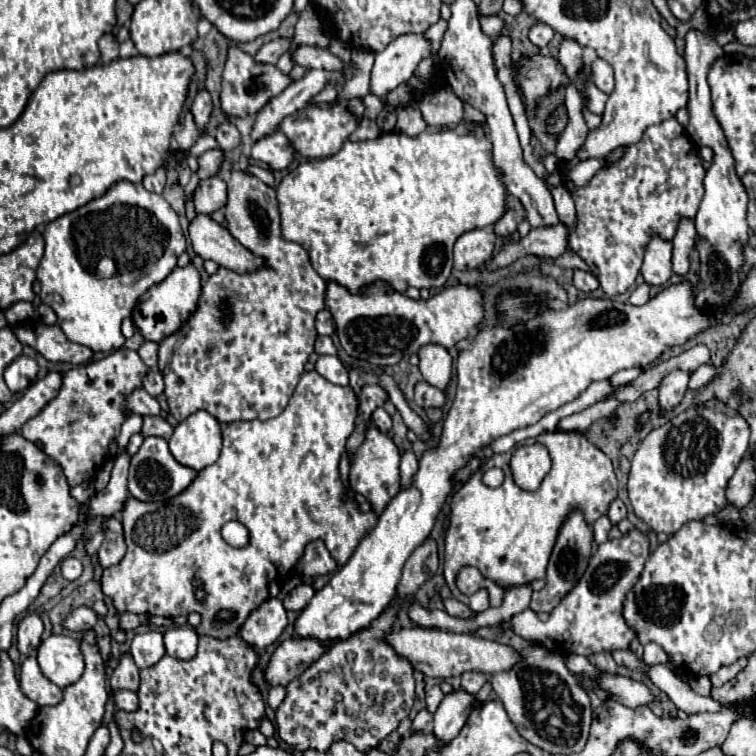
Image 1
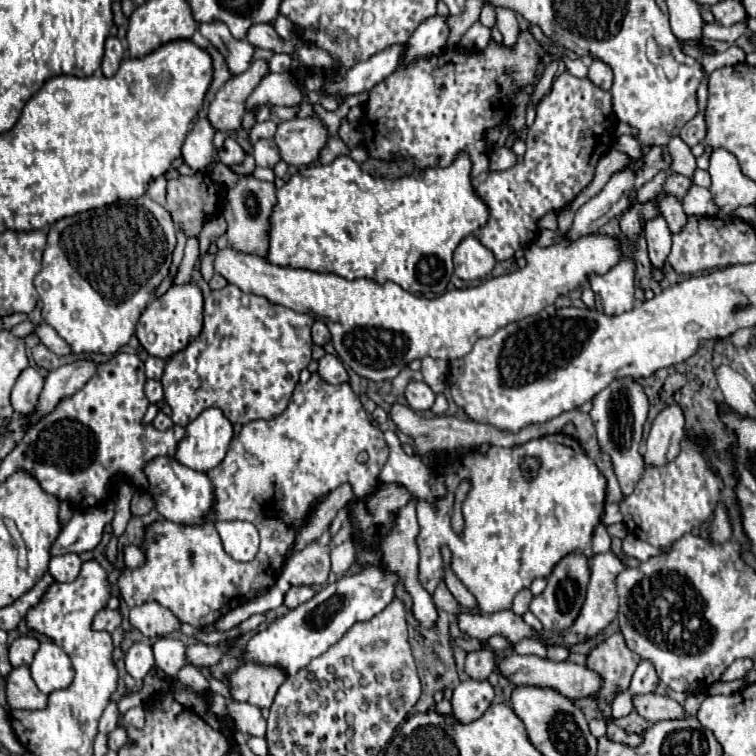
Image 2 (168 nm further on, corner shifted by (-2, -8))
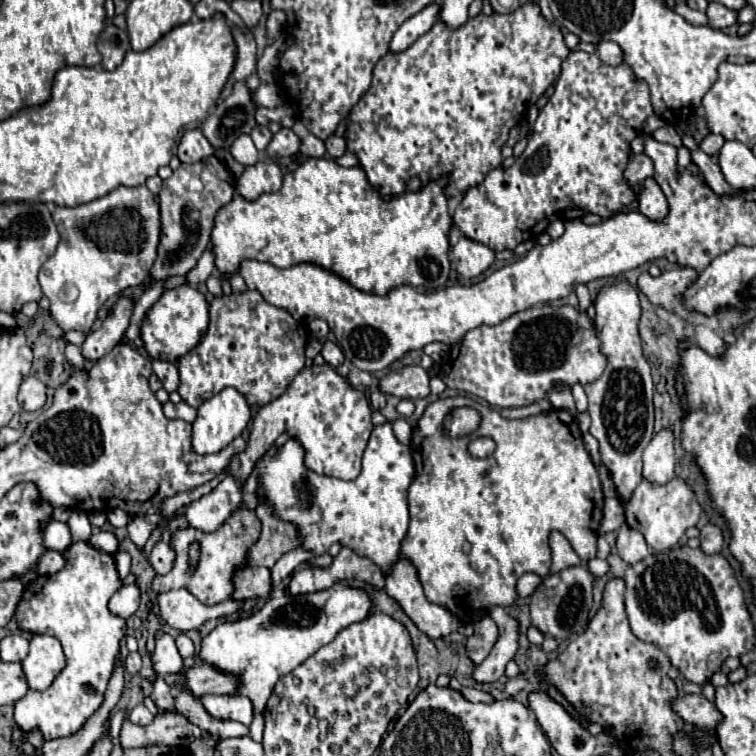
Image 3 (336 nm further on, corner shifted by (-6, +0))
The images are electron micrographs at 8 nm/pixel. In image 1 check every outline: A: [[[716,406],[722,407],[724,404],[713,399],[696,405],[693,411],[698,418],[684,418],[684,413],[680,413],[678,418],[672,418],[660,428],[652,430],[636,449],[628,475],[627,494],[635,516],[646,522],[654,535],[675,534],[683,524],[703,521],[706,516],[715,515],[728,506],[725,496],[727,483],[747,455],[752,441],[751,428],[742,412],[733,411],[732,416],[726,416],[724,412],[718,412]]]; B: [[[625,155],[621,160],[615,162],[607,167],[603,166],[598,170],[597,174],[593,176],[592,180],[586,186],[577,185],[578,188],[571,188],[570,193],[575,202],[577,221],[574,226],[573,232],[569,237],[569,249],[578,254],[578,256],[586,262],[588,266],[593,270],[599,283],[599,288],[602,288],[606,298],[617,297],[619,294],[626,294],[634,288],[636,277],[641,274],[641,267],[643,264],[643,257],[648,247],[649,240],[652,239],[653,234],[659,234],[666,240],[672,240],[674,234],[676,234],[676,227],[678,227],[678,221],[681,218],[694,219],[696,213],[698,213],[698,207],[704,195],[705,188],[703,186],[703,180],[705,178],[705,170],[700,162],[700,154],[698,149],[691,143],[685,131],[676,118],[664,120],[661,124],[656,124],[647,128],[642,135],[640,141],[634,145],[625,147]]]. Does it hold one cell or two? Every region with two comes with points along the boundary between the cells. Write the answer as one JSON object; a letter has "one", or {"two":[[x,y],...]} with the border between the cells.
{"A":"one","B":"one"}

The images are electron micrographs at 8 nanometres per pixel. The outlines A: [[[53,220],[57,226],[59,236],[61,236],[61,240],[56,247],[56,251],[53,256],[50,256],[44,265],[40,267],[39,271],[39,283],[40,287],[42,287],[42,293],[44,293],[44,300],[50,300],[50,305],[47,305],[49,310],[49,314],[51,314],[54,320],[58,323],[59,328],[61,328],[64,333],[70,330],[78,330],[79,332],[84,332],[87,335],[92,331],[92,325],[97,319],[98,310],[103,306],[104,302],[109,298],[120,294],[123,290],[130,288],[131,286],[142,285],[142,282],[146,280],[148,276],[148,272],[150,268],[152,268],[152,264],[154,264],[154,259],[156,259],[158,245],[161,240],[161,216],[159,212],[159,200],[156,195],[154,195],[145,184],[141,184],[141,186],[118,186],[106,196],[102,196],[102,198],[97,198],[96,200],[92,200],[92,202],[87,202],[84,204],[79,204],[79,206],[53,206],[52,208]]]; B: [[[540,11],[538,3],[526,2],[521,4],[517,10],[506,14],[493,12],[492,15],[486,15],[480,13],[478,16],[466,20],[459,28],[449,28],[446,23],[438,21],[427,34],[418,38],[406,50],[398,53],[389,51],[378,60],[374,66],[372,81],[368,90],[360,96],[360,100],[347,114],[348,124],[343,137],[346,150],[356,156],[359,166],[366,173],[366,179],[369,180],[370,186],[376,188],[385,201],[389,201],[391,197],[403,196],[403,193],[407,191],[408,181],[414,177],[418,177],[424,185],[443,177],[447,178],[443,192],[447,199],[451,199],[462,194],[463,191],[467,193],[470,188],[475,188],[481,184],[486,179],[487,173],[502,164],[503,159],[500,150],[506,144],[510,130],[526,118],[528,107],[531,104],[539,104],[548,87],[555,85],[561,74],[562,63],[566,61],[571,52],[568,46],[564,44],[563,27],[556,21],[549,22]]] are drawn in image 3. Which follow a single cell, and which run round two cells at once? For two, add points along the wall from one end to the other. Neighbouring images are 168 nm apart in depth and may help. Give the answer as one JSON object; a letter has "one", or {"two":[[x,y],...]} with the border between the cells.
{"A":"one","B":"one"}

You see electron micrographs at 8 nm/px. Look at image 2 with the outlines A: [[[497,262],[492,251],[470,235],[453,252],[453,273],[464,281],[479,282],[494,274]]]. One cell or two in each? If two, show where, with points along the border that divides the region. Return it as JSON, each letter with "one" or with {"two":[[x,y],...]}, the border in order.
{"A":"one"}

